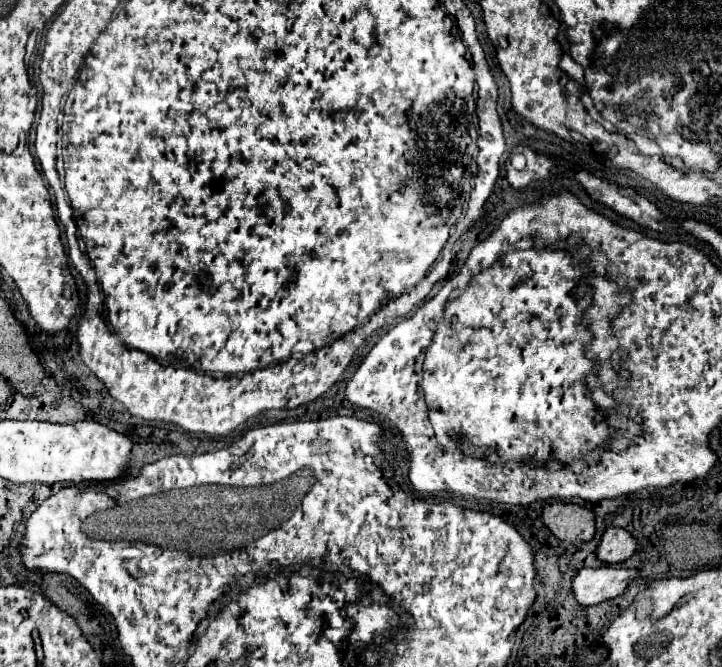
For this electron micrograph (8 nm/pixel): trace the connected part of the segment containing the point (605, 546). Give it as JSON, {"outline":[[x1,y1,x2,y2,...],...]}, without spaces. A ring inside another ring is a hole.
{"outline":[[610,526,604,530,602,542,600,542,596,554,606,564,620,564,620,562,626,562,628,558,634,556,636,546,638,546,638,542,628,530,618,528,618,526]]}

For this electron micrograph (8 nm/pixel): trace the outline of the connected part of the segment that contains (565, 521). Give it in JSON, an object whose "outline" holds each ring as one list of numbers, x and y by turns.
{"outline":[[546,504,542,510,542,522,558,540,566,542,590,542,596,534,596,516,592,510,578,504]]}

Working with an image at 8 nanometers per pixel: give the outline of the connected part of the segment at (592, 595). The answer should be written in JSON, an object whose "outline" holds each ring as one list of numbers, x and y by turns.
{"outline":[[616,566,582,568,572,582,572,590,578,604,594,606,620,596,636,578,640,578,640,570]]}

